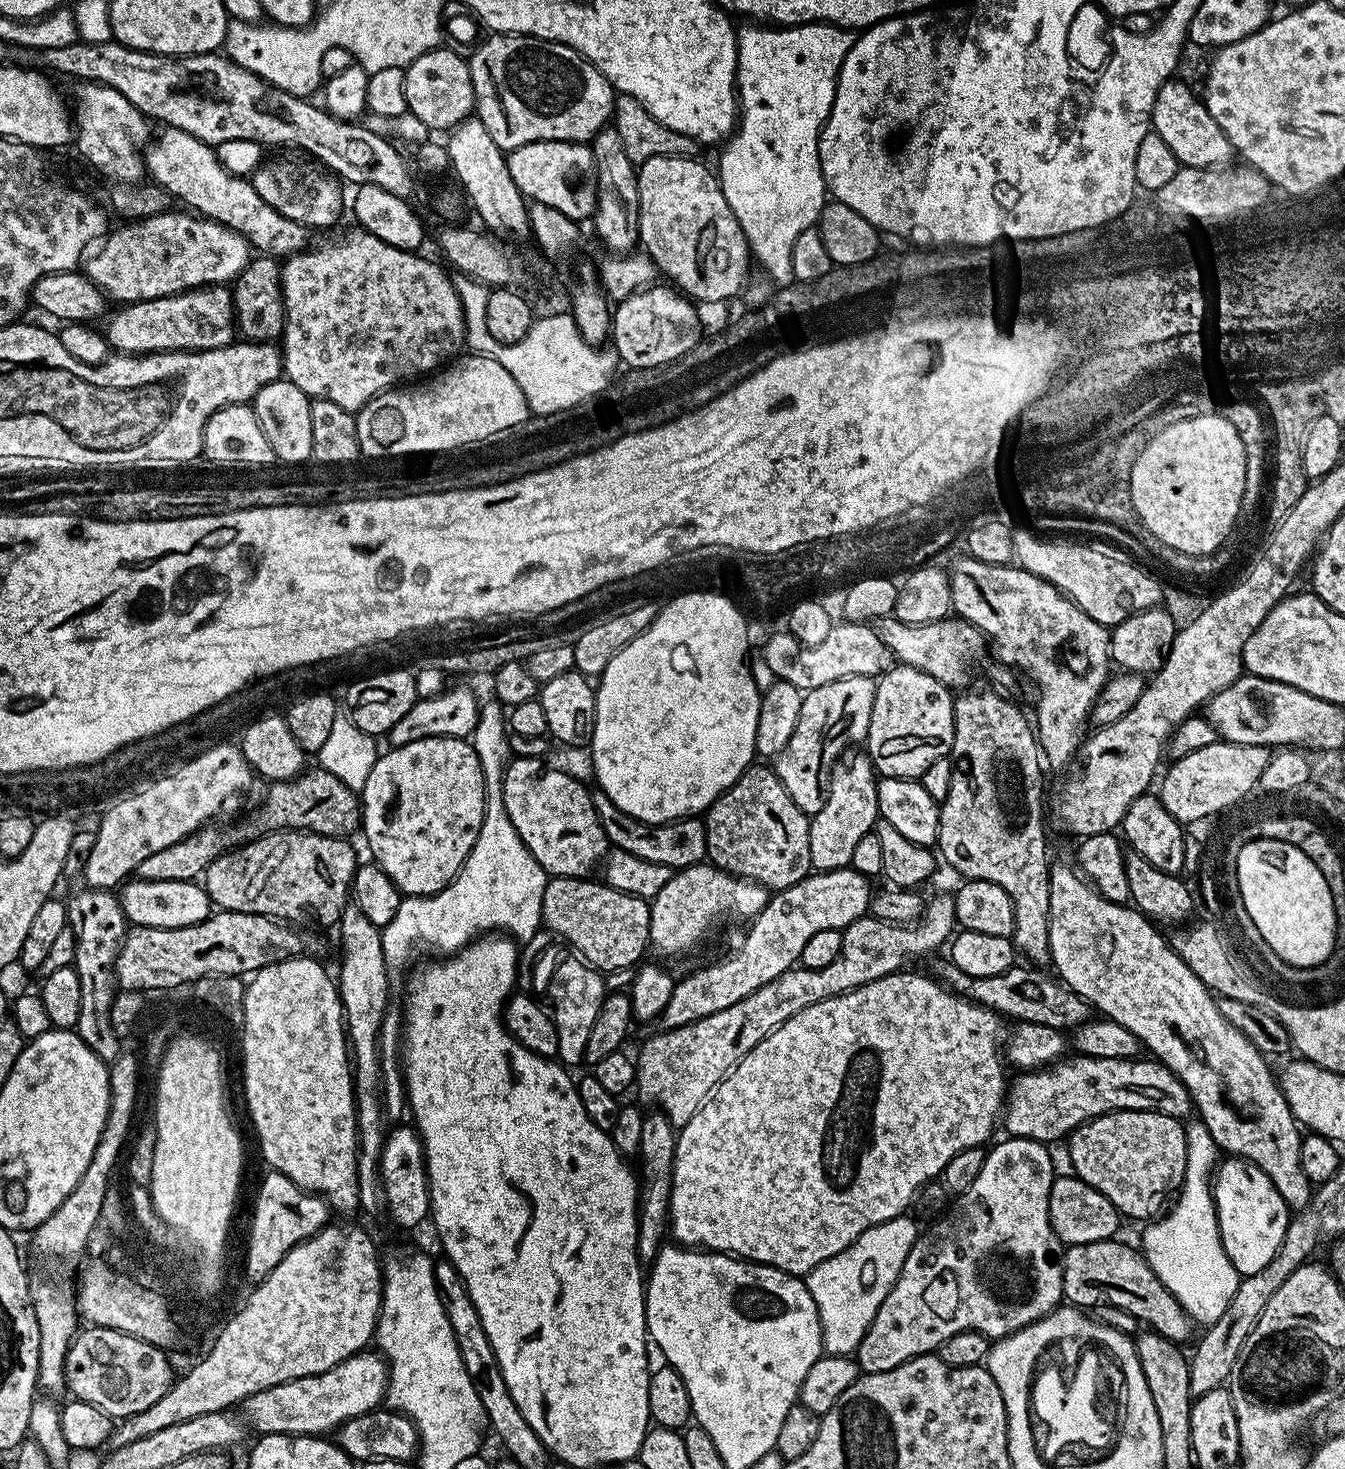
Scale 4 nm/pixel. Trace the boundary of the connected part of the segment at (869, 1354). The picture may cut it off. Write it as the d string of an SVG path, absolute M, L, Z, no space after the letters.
M1021 1136L1004 1138L993 1152L989 1151L985 1155L982 1171L978 1173L978 1178L974 1178L974 1186L959 1193L957 1200L960 1201L941 1218L940 1224L934 1225L929 1232L921 1231L917 1235L914 1246L902 1266L900 1277L886 1294L882 1306L878 1306L878 1314L874 1314L874 1322L870 1322L862 1342L856 1348L854 1359L860 1365L861 1373L894 1370L894 1366L902 1366L902 1362L910 1358L935 1353L940 1344L946 1342L946 1338L954 1338L954 1334L959 1332L981 1332L989 1338L1009 1336L1030 1324L1035 1324L1048 1313L1056 1311L1064 1291L1064 1246L1050 1226L1050 1186L1054 1179L1054 1171L1052 1172L1052 1156L1048 1153L1048 1148L1047 1143L1038 1140L1023 1140Z

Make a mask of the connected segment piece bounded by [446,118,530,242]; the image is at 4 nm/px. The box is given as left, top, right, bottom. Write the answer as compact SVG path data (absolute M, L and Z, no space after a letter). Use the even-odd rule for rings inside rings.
M478 118L463 120L457 128L447 133L446 147L451 175L460 179L464 187L463 195L476 207L480 220L485 229L501 242L512 240L528 240L529 201L520 193L518 186L514 186L514 178L510 178L510 170L506 159L505 149L499 148L490 138L490 130Z

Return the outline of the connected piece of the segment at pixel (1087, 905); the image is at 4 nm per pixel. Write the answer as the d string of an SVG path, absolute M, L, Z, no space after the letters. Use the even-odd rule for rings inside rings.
M1053 863L1048 873L1048 877L1050 878L1050 960L1053 965L1056 963L1056 968L1060 971L1058 973L1059 979L1067 984L1077 996L1083 998L1095 1011L1097 1008L1100 1011L1097 1013L1103 1014L1109 1020L1120 1023L1126 1030L1130 1030L1132 1034L1136 1035L1141 1045L1145 1049L1149 1048L1152 1051L1149 1053L1153 1057L1158 1058L1160 1063L1165 1064L1186 1085L1188 1093L1192 1096L1192 1103L1195 1111L1198 1113L1199 1119L1204 1121L1206 1130L1210 1134L1210 1138L1214 1138L1219 1151L1223 1153L1226 1151L1228 1152L1226 1154L1231 1157L1248 1160L1258 1166L1270 1178L1271 1182L1274 1183L1279 1196L1288 1204L1291 1211L1297 1212L1304 1209L1312 1199L1314 1188L1310 1184L1309 1179L1306 1178L1306 1174L1303 1173L1301 1162L1299 1161L1302 1128L1301 1125L1297 1124L1294 1114L1286 1102L1283 1087L1278 1083L1277 1077L1276 1080L1272 1077L1272 1072L1268 1069L1269 1061L1266 1059L1264 1053L1257 1050L1248 1041L1246 1034L1234 1030L1234 1026L1230 1026L1230 1022L1226 1022L1226 1018L1222 1018L1217 997L1209 992L1208 987L1198 978L1198 974L1194 974L1194 970L1190 970L1190 966L1186 966L1186 962L1182 962L1182 958L1173 950L1166 936L1163 936L1155 928L1157 925L1148 916L1135 907L1110 902L1107 898L1101 896L1071 863L1069 864Z

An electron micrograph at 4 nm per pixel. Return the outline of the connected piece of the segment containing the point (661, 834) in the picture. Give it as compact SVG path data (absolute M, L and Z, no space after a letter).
M593 791L592 801L602 830L612 848L626 850L626 854L634 854L634 858L646 858L646 862L658 862L658 866L670 866L673 870L705 863L708 851L703 819L689 818L672 820L669 824L644 824L638 818L630 818L630 814L618 810L618 806L614 806L614 802L610 802L610 798L606 798L602 791Z

